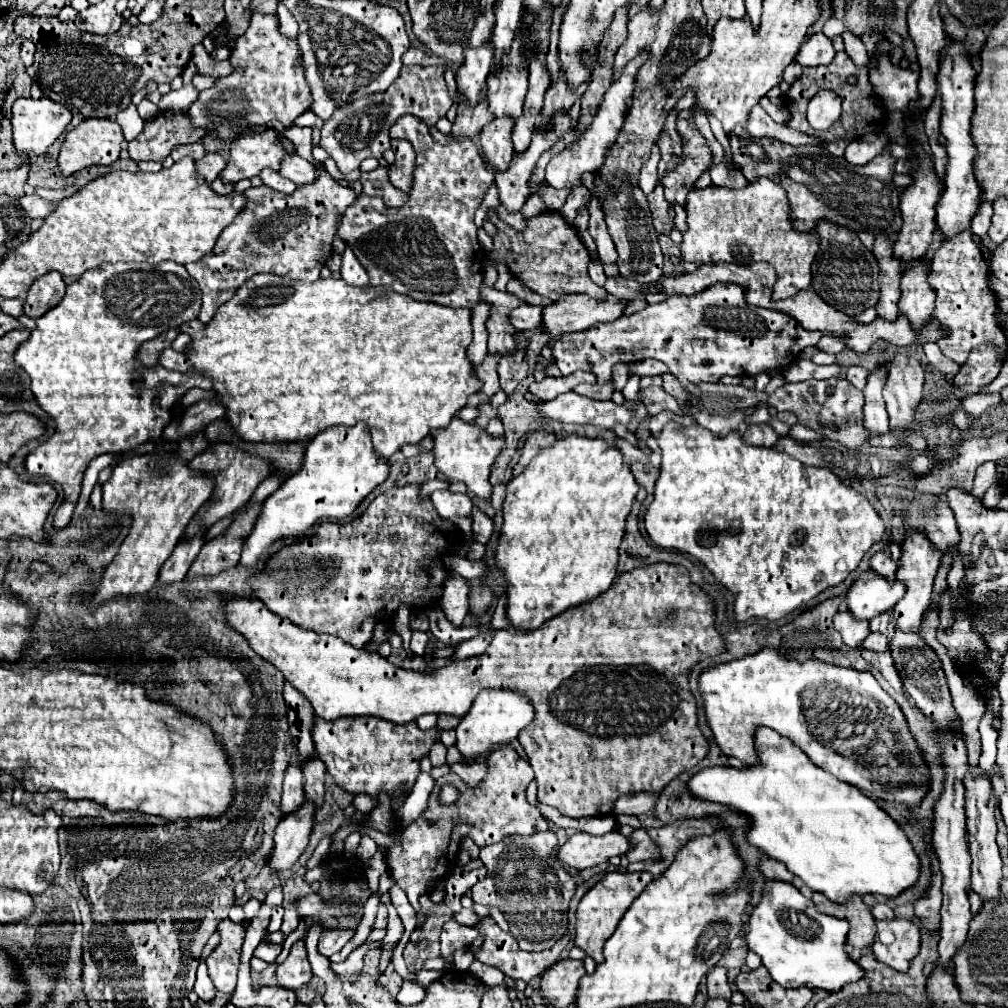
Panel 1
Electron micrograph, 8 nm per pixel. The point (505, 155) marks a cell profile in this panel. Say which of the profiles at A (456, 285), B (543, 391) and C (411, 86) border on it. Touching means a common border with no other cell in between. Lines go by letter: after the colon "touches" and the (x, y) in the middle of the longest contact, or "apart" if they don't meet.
A: touches (479, 146)
B: apart
C: apart

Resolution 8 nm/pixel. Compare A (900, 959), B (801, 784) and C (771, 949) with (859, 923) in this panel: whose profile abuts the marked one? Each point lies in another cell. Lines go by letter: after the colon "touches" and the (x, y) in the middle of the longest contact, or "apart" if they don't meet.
A: touches (876, 934)
B: touches (832, 900)
C: touches (833, 916)

